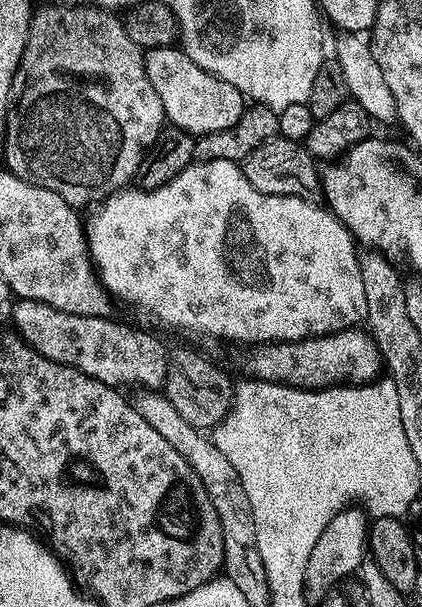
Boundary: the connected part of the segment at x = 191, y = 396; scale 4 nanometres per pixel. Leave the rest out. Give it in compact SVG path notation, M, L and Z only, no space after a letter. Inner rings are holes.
M175 347L169 351L162 392L190 426L199 430L211 430L220 424L222 418L226 418L226 414L232 409L233 391L234 380L202 353L190 348Z

